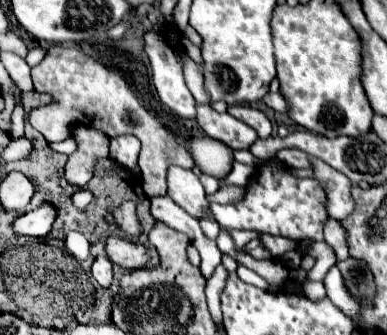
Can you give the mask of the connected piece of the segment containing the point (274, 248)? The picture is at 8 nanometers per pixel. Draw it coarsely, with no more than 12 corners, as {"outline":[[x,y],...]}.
{"outline":[[259,232],[261,244],[281,258],[285,252],[295,250],[297,242],[275,238]]}

